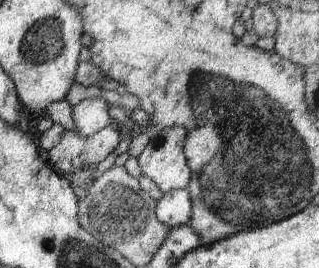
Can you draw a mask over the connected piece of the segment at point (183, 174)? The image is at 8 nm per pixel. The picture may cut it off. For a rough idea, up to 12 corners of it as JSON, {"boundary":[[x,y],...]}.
{"boundary":[[152,124],[138,158],[162,194],[186,190],[192,175],[187,131]]}

